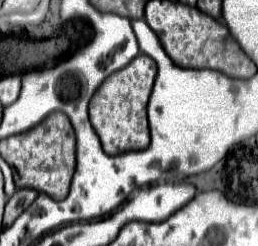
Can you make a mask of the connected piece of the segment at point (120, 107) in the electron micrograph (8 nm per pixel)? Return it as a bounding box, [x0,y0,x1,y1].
[89,55,157,155]

